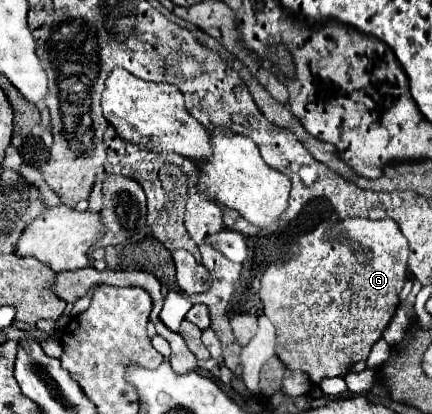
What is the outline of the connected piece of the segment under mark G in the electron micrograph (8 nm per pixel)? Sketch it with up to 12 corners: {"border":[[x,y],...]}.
{"border":[[390,218],[322,222],[262,274],[276,356],[366,360],[406,282]]}

